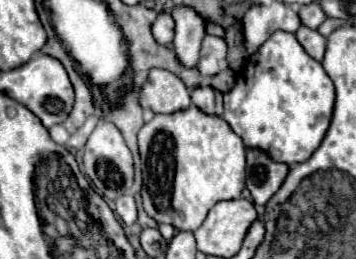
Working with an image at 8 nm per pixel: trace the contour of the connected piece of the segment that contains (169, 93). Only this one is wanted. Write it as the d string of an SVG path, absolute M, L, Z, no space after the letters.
M151 69L139 91L139 103L153 113L177 113L185 111L191 105L191 99L185 83L177 75L165 69Z

